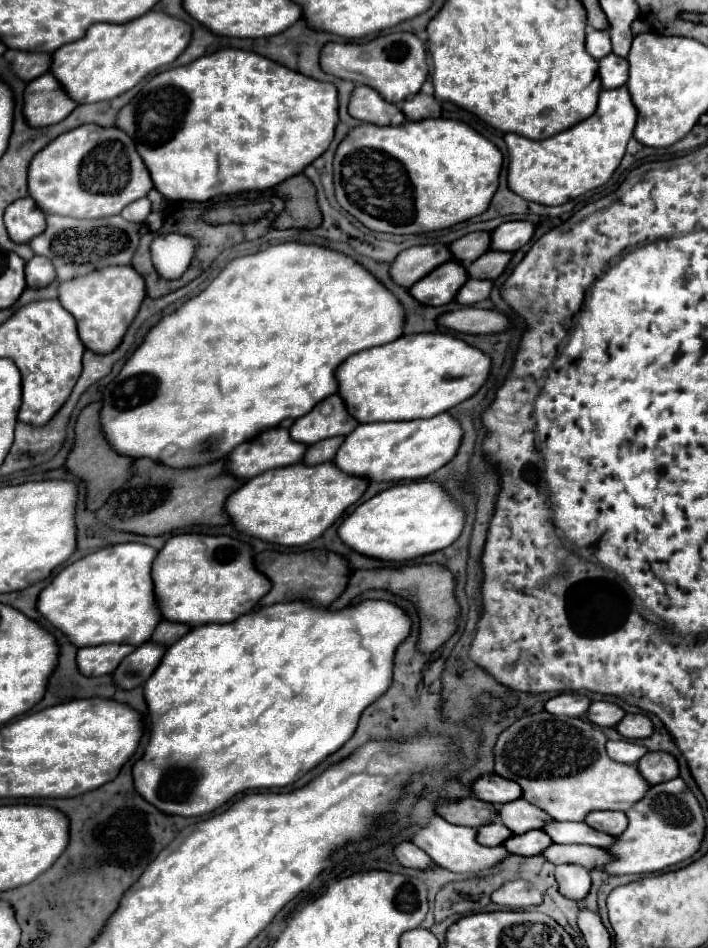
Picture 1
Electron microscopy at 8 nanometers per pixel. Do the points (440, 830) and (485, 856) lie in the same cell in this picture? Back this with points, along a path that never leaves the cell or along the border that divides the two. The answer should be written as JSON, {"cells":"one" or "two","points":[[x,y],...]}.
{"cells":"one","points":[[455,852]]}

